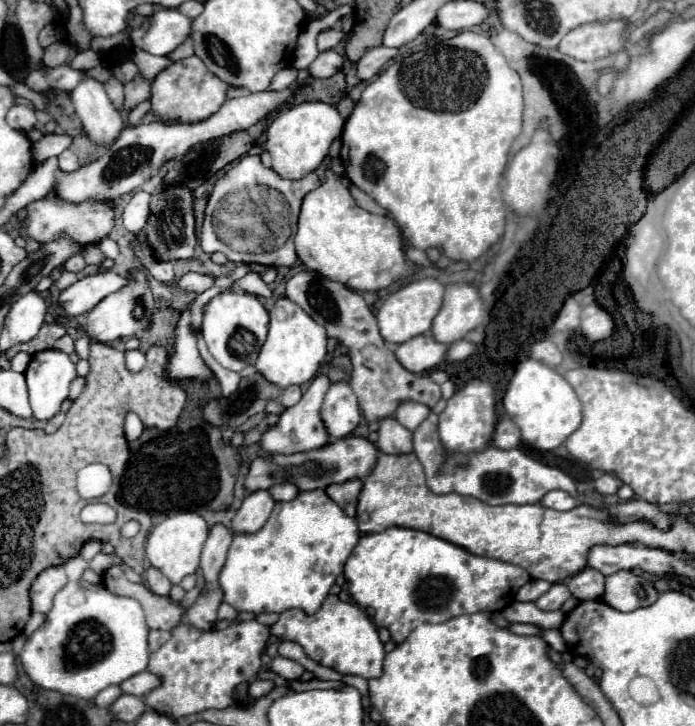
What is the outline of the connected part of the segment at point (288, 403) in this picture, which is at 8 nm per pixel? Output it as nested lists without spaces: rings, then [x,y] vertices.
[[[297,385],[283,389],[283,393],[279,397],[283,407],[293,407],[295,403],[299,403],[299,399],[301,399],[301,387],[297,387]]]

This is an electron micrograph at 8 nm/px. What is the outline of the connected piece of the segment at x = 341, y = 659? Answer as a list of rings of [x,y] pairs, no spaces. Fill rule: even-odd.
[[[327,595],[315,615],[307,615],[295,609],[283,611],[277,623],[269,627],[269,631],[279,641],[299,643],[313,661],[323,667],[331,667],[341,675],[359,675],[365,679],[373,679],[383,673],[385,649],[377,635],[377,627],[363,609],[359,609],[355,603],[341,601],[335,595]]]

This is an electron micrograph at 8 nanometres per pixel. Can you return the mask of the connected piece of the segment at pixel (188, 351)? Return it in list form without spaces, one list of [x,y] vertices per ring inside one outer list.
[[[183,309],[179,315],[179,321],[175,323],[175,335],[173,335],[173,353],[167,363],[167,375],[173,381],[211,381],[215,379],[215,373],[209,369],[209,365],[203,361],[197,349],[199,331],[191,325],[191,313],[189,309]]]

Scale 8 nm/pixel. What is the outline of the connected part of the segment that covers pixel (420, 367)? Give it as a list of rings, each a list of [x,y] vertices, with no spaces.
[[[419,335],[401,343],[395,351],[397,361],[411,373],[423,373],[435,369],[445,359],[447,347],[443,343],[435,343],[431,335]]]

